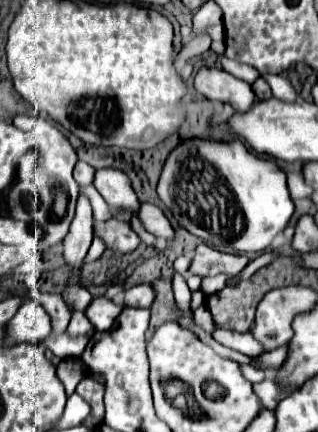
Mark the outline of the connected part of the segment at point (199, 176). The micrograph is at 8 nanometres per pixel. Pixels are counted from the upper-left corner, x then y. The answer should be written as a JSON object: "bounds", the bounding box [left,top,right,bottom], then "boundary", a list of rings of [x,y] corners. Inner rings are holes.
{"bounds":[156,139,294,253],"boundary":[[[182,139],[164,161],[156,193],[186,231],[200,237],[206,245],[224,253],[260,253],[268,249],[274,237],[286,227],[294,213],[294,203],[286,187],[284,171],[272,159],[248,151],[246,145],[238,139]]]}

